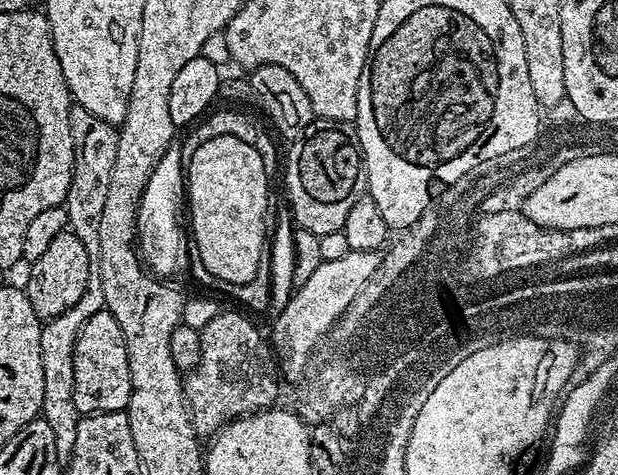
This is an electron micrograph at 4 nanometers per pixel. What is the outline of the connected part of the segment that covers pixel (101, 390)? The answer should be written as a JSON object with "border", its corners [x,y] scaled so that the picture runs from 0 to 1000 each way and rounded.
{"border":[[[167,653],[162,661],[149,661],[149,669],[142,669],[142,678],[136,678],[136,686],[129,695],[129,712],[123,712],[117,773],[123,777],[120,844],[128,872],[154,876],[157,867],[204,865],[214,829],[214,796],[207,779],[207,737],[201,728],[201,703],[194,695],[194,678],[188,678],[188,669],[181,669],[178,657]]]}

